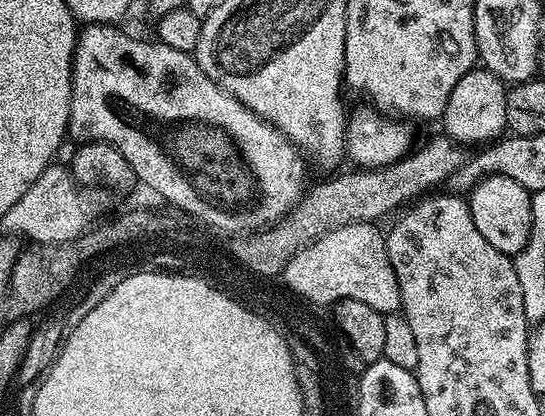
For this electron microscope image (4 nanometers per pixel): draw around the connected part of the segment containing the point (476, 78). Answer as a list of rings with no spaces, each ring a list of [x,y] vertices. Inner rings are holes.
[[[476,66],[469,69],[465,78],[453,86],[453,94],[449,94],[449,102],[441,117],[442,131],[456,140],[458,144],[470,146],[487,146],[498,140],[508,131],[507,126],[507,94],[509,88],[497,74],[488,68]]]

